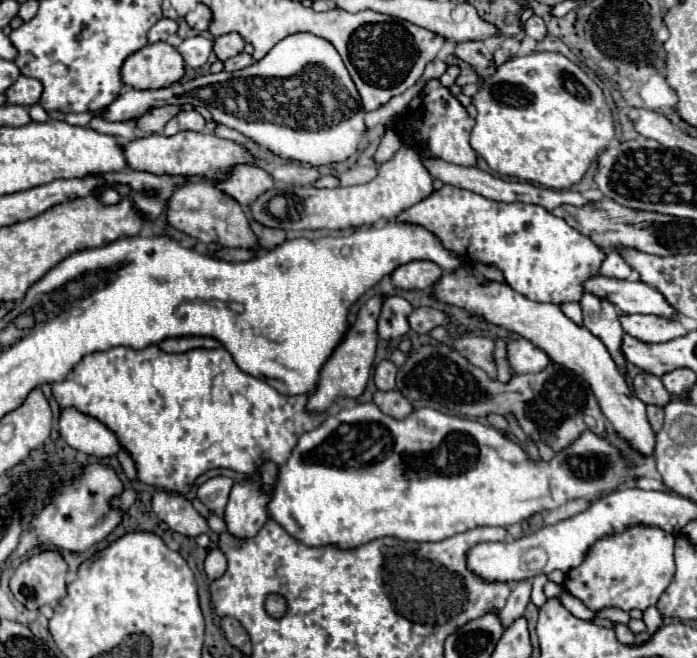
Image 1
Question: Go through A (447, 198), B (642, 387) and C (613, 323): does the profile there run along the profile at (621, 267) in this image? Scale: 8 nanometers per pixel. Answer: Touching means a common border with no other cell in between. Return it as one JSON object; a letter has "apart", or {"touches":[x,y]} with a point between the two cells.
{"A":{"touches":[602,263]},"B":"apart","C":"apart"}

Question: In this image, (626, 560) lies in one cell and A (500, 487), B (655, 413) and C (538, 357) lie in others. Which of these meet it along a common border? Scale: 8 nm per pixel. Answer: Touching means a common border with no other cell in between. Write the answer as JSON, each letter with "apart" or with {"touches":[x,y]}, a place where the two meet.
{"A":"apart","B":"apart","C":"apart"}

